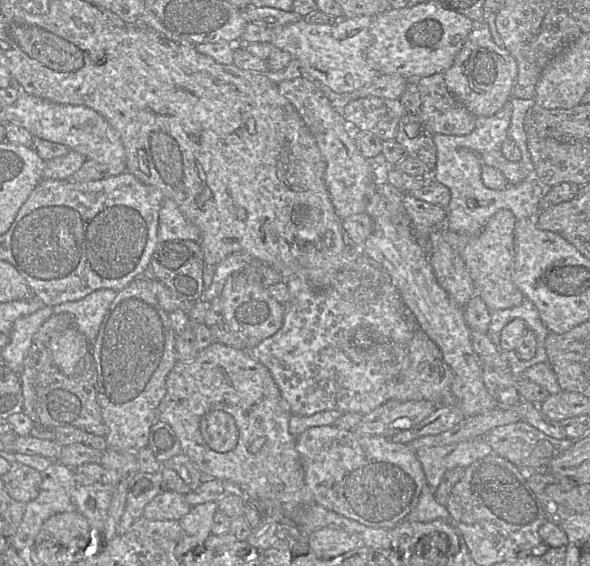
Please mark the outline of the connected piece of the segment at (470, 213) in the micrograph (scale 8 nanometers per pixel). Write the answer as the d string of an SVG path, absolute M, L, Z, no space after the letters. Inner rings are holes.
M511 98L501 110L491 117L476 118L474 130L465 136L434 134L436 146L436 165L431 179L450 190L451 198L446 206L443 227L458 234L476 235L482 231L488 220L499 210L510 210L516 220L535 218L539 212L540 201L549 193L551 187L537 176L528 151L528 136L524 131L524 117L535 105L534 99ZM507 138L512 139L521 152L521 165L525 179L517 185L508 185L504 190L492 190L484 186L481 179L482 155L500 150Z

